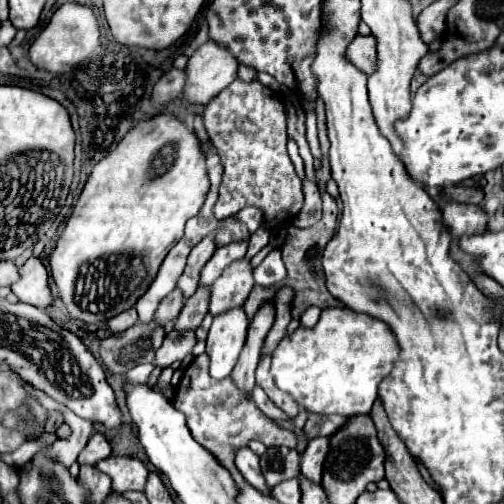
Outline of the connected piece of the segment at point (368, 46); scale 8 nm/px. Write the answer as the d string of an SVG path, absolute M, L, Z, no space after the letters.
M357 35L345 49L345 59L367 75L371 75L375 71L375 57L377 57L377 51L375 51L373 35L369 35L369 37Z

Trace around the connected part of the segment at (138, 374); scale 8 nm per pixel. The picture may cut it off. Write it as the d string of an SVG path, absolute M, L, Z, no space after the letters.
M149 363L149 365L137 365L137 367L133 367L133 369L129 369L123 377L125 379L129 379L131 383L145 383L147 379L149 379L149 373L153 371L153 365Z

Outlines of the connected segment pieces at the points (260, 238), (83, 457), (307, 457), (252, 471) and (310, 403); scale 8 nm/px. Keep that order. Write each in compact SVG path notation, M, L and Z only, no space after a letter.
M263 225L263 227L257 229L255 235L251 235L251 239L249 239L249 251L247 251L245 257L247 257L247 259L255 257L267 243L269 243L269 229Z
M95 433L95 435L89 439L87 447L79 453L77 463L79 463L79 465L97 465L101 459L105 459L105 457L109 457L109 455L111 455L111 447L109 447L107 439L105 439L103 435Z
M317 437L307 443L307 449L301 455L301 475L311 483L321 483L321 467L327 455L329 441L327 437Z
M243 447L243 449L237 449L235 451L235 465L239 469L239 473L259 491L263 491L265 495L269 495L269 489L263 481L263 475L261 475L261 469L259 469L259 457L249 449L249 447Z
M325 309L315 327L299 327L295 333L285 335L279 341L279 345L271 353L271 375L275 385L307 413L351 417L371 411L371 405L377 399L377 385L393 369L397 353L399 345L395 343L391 329L383 321L371 319L351 309Z

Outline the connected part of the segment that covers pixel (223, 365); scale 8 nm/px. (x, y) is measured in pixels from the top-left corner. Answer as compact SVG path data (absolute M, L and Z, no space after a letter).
M231 309L213 319L207 335L207 355L211 359L209 373L213 379L227 379L237 365L239 353L247 341L249 321L243 309Z

